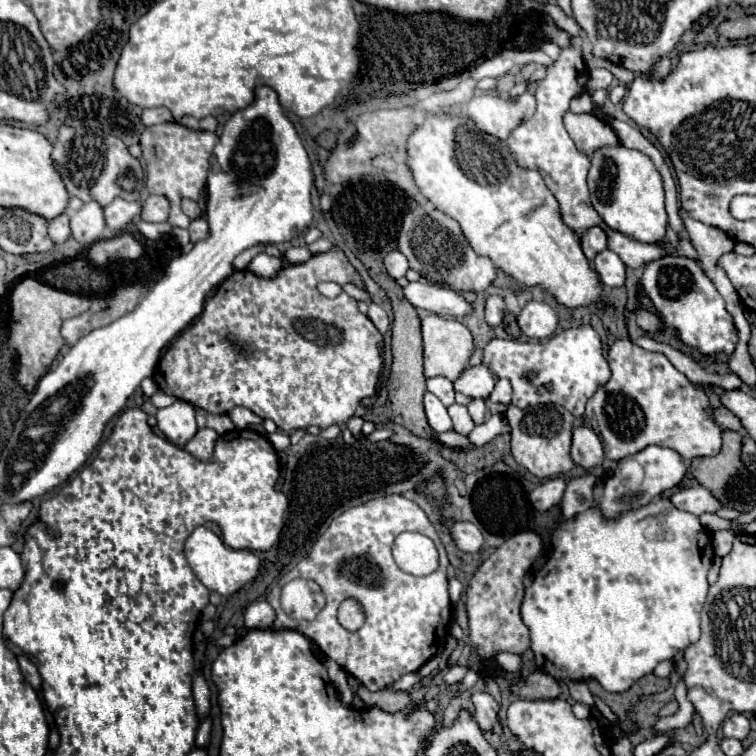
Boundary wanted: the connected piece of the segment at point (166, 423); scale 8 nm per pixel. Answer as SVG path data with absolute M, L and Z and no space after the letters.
M174 402L172 406L160 408L156 420L164 436L176 446L184 446L198 432L194 408L186 402Z

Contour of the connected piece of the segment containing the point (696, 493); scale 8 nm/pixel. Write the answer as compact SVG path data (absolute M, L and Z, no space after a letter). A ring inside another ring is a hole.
M702 486L680 488L670 500L676 508L692 512L694 516L700 516L704 512L716 512L720 508L720 502Z

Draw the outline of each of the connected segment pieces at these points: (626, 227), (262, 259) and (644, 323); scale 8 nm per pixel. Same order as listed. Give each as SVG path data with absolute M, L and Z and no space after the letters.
M604 146L598 148L592 156L590 156L590 172L588 172L588 188L590 188L590 196L592 196L592 206L596 208L596 212L600 214L600 218L612 228L618 230L638 242L644 244L652 244L662 240L664 232L666 232L666 224L668 224L668 216L664 210L664 188L662 188L662 176L656 170L654 162L650 160L650 156L646 156L640 150L630 150L626 146Z
M262 252L248 264L248 270L252 270L256 276L262 276L262 278L274 278L278 274L278 270L282 268L280 264L282 264L280 258L274 258L274 256L268 256Z
M644 312L638 314L638 324L640 324L640 328L644 328L650 334L656 334L662 328L662 322L654 314L644 314Z

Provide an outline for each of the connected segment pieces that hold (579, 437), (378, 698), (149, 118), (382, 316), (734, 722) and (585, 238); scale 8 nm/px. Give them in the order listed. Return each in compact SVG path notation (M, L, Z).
M582 426L574 428L574 440L572 440L572 460L582 466L584 470L592 470L602 464L604 450L600 444L600 438L594 434L594 430Z
M360 686L358 688L358 696L362 698L362 702L366 706L378 706L378 708L388 710L388 712L404 710L412 702L408 692L404 692L404 690L388 690L388 688L378 690L378 692L370 692L364 686Z
M150 108L150 110L142 112L142 124L144 126L154 126L154 124L170 122L170 120L174 120L174 118L166 108Z
M374 302L368 304L368 318L374 322L374 326L376 326L382 334L384 334L384 332L388 330L388 326L390 326L388 314L386 314L378 304L374 304Z
M734 712L730 718L724 720L722 724L722 732L726 738L738 738L738 740L744 740L750 732L750 724L748 724L748 718L740 712Z
M592 226L582 234L582 250L590 262L606 246L608 246L608 232L602 230L600 226Z

